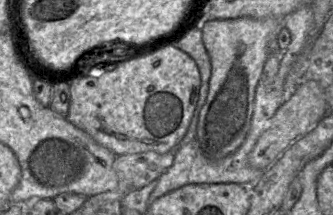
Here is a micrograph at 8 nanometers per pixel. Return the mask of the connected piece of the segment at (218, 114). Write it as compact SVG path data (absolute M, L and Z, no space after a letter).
M283 18L214 19L200 25L211 63L209 91L200 109L196 140L203 155L220 160L235 152L250 129L256 86L268 57L268 45L283 26Z

